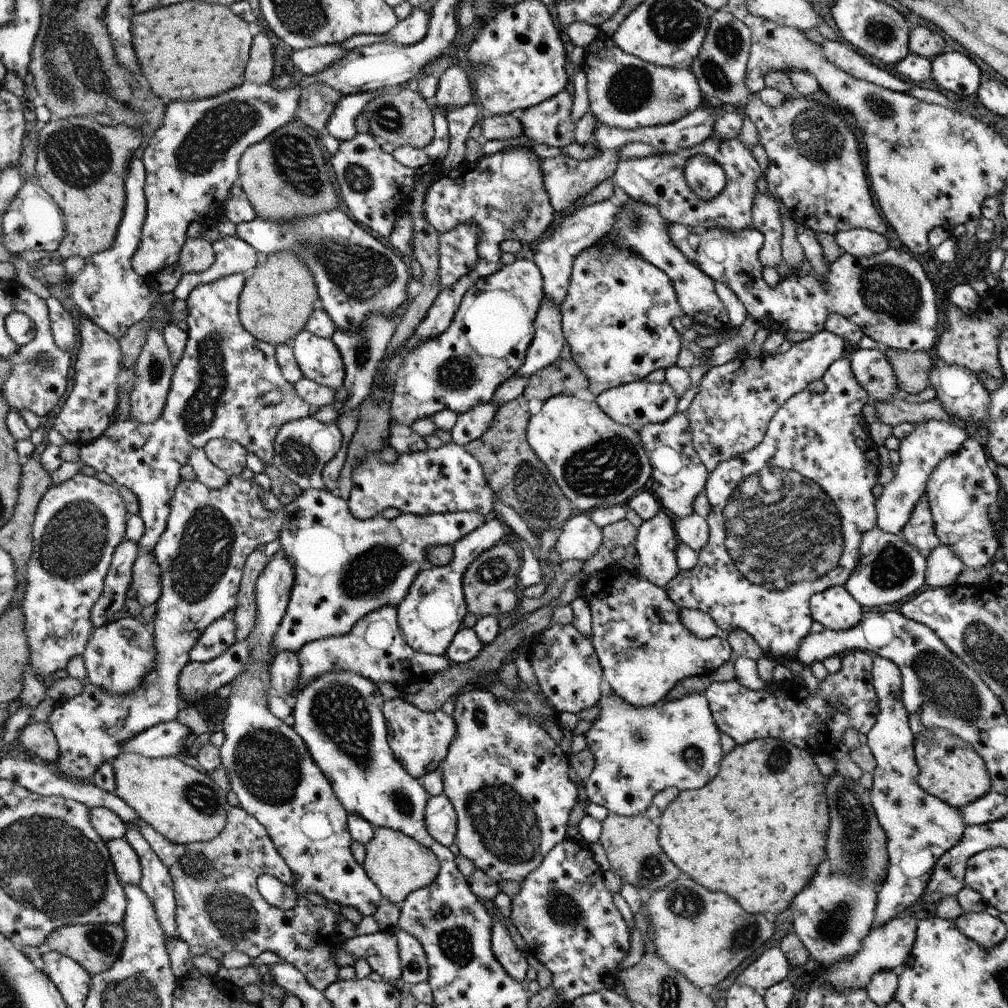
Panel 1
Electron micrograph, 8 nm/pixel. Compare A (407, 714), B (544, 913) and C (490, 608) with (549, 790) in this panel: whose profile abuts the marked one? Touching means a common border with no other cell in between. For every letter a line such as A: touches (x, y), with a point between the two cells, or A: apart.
A: touches (453, 739)
B: touches (543, 859)
C: apart

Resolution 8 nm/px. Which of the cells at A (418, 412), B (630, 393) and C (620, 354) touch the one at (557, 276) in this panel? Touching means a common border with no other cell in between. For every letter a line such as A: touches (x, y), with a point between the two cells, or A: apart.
A: touches (542, 277)
B: apart
C: touches (573, 269)

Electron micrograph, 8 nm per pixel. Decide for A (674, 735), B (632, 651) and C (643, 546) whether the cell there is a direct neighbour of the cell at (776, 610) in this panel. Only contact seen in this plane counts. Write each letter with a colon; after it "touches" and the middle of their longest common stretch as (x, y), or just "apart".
A: apart
B: touches (672, 599)
C: touches (672, 578)

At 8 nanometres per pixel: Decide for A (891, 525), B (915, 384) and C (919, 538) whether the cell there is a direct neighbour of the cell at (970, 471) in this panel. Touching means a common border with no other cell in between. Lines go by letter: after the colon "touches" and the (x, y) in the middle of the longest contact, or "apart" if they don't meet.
A: touches (938, 465)
B: apart
C: touches (933, 519)

